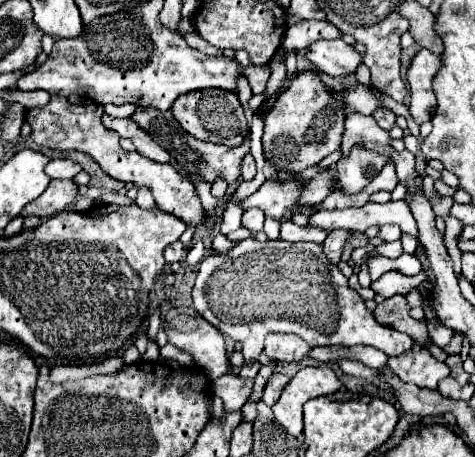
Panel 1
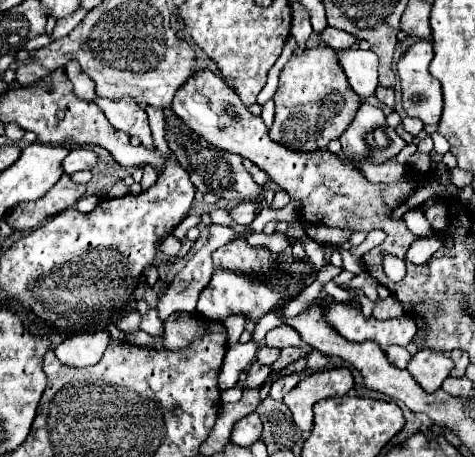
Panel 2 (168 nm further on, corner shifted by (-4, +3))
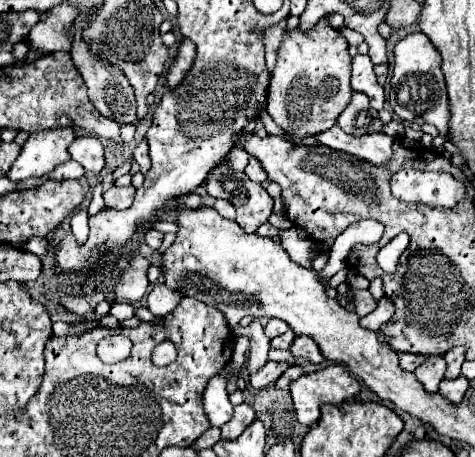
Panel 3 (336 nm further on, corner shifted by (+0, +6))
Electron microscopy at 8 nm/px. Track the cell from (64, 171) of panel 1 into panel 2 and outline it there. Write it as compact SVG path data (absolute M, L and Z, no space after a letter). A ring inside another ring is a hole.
M84 147L72 149L64 159L64 171L70 175L82 169L92 169L96 163L98 163L98 155L92 149L84 149Z

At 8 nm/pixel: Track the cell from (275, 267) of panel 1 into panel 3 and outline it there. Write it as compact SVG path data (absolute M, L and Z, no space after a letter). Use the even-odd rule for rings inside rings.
M228 362L206 386L204 390L204 410L212 426L222 426L232 418L232 402L228 400L226 384L232 374L232 362Z

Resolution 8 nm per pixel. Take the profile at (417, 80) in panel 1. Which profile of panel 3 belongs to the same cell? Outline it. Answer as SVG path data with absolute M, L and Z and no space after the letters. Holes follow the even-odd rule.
M414 32L402 38L394 48L394 72L392 72L392 92L390 106L400 120L422 118L426 124L434 124L440 136L448 136L448 94L444 76L440 70L440 54L432 46L426 34Z

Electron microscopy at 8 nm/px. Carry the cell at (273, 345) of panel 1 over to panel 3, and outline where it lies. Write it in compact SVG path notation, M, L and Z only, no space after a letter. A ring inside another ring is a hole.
M272 318L268 324L266 324L266 336L268 338L276 338L276 336L282 336L284 332L288 332L290 328L288 328L288 324L284 324L282 320L276 320L276 318Z

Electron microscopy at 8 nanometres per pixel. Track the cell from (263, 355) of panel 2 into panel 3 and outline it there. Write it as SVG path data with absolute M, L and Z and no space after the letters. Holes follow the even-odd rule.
M288 330L286 334L272 338L272 340L270 340L270 348L280 348L280 350L288 350L288 348L290 348L290 344L292 344L292 340L294 340L294 332L292 332L292 330Z

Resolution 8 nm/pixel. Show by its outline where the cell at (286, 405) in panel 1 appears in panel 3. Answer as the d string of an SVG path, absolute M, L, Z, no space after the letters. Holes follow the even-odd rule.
M330 364L324 370L304 374L290 384L298 422L312 426L320 418L320 404L340 404L360 392L360 382L350 376L346 366Z

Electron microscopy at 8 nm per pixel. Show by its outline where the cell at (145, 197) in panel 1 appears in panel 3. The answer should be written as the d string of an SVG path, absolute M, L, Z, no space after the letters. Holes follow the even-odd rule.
M146 140L140 142L140 146L134 150L134 162L140 164L140 172L146 174L150 170L150 156L148 156L148 144Z

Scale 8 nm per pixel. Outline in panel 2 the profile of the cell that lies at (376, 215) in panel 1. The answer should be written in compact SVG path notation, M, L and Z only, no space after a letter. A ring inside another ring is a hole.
M408 211L404 215L404 221L406 221L408 229L418 237L432 237L434 235L434 229L430 227L430 223L424 219L424 215L420 211Z

